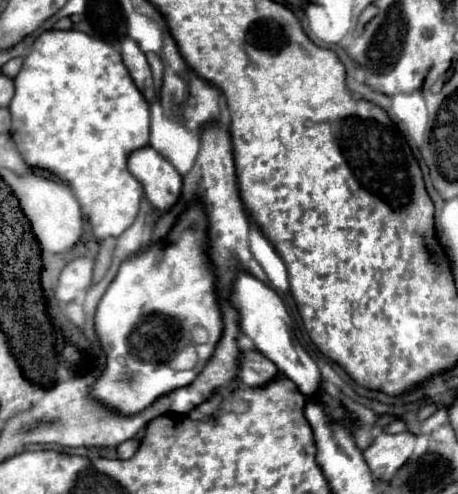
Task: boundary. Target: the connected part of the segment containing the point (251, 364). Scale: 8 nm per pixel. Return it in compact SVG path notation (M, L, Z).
M246 351L240 355L240 381L248 387L262 387L280 377L276 365L258 351Z

